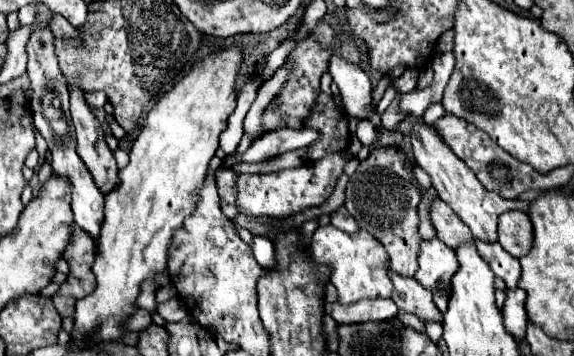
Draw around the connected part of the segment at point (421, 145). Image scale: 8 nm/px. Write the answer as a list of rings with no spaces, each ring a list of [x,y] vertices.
[[[414,124],[412,128],[412,148],[414,148],[414,160],[416,164],[430,174],[432,178],[432,186],[436,188],[436,192],[440,194],[440,198],[444,198],[444,202],[448,202],[452,206],[452,210],[458,214],[458,218],[470,228],[472,236],[482,240],[482,242],[496,242],[498,240],[498,216],[506,210],[522,210],[528,213],[530,201],[506,200],[500,198],[500,194],[486,190],[480,180],[472,174],[472,170],[440,140],[440,136],[436,134],[436,130],[428,124]]]

